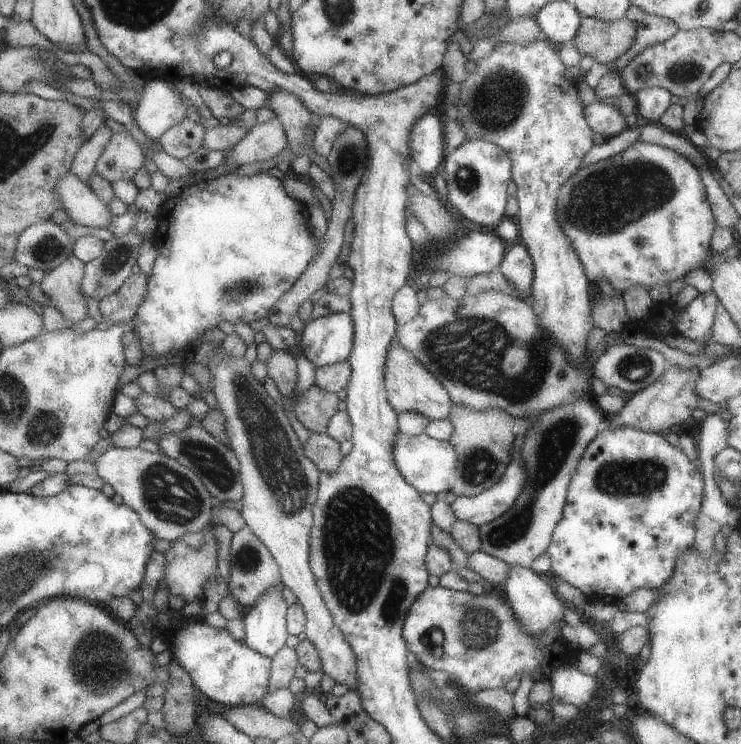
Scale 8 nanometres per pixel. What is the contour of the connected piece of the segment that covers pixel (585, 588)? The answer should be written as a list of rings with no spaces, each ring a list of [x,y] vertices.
[[[603,425],[595,438],[591,440],[591,443],[583,450],[583,455],[580,457],[575,471],[572,471],[563,513],[558,524],[554,527],[546,552],[552,561],[552,572],[564,582],[576,586],[578,590],[585,594],[587,600],[592,602],[603,601],[617,604],[619,598],[630,594],[636,589],[659,589],[672,576],[679,556],[683,555],[684,551],[694,547],[694,521],[698,516],[698,512],[700,512],[703,486],[703,474],[694,466],[682,449],[674,446],[666,435],[644,432],[629,426],[608,427]]]

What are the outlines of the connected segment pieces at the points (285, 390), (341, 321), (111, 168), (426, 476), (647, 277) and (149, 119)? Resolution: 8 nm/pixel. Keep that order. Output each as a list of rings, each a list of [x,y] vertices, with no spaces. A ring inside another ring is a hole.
[[[275,349],[268,362],[269,376],[288,401],[294,397],[298,386],[298,358],[287,350]]]
[[[352,313],[318,317],[306,326],[301,346],[316,368],[350,360],[355,347],[356,323]]]
[[[127,131],[115,134],[98,161],[96,174],[102,175],[112,184],[132,181],[139,170],[145,167],[147,154],[136,139]]]
[[[399,430],[396,432],[395,463],[404,478],[420,493],[434,492],[442,498],[453,483],[453,472],[457,463],[456,455],[455,448],[448,440],[433,439],[424,432],[414,436],[400,433]]]
[[[635,141],[623,152],[604,160],[599,160],[596,164],[582,165],[559,188],[555,215],[562,232],[571,242],[574,252],[577,252],[578,260],[582,263],[582,268],[589,282],[592,285],[596,285],[598,280],[608,280],[616,291],[621,291],[622,293],[633,286],[645,286],[648,290],[660,285],[669,286],[670,282],[674,282],[674,280],[685,280],[688,274],[701,271],[701,267],[709,258],[712,234],[714,234],[717,227],[705,186],[703,185],[699,170],[694,164],[678,151],[642,141]]]
[[[154,79],[146,84],[144,96],[134,110],[139,129],[152,141],[161,138],[188,114],[184,97],[170,88],[169,80]]]

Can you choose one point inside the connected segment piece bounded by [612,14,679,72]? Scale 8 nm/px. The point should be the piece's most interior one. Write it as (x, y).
(653, 29)

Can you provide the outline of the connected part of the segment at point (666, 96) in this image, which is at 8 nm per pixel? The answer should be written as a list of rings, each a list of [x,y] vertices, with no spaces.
[[[644,87],[633,94],[637,112],[643,122],[657,123],[657,120],[672,104],[671,92],[660,87]]]

